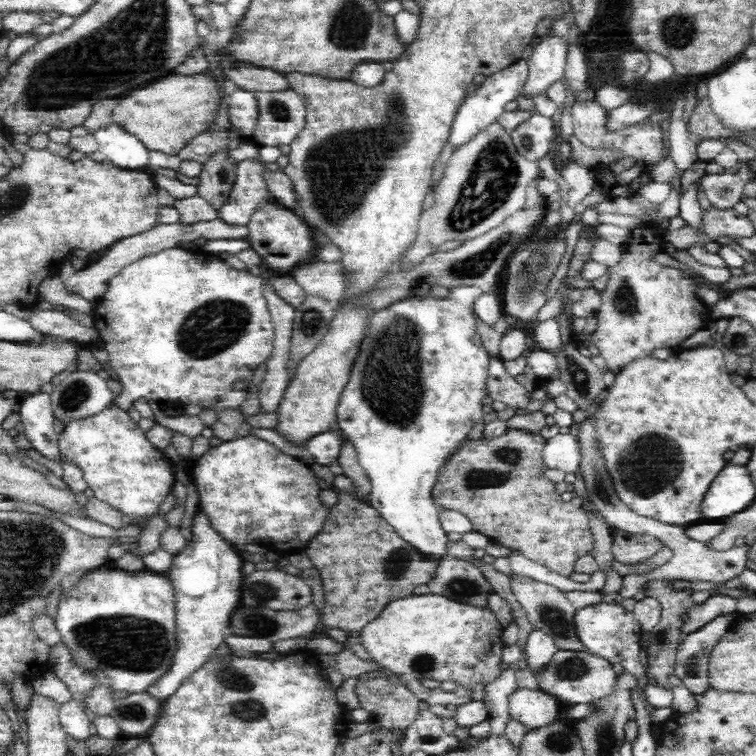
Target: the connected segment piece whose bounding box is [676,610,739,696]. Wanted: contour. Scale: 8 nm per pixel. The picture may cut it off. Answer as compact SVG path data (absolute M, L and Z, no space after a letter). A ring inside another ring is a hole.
M739 612L714 617L704 628L682 640L676 656L676 676L696 696L708 692L708 655L716 641L732 626Z

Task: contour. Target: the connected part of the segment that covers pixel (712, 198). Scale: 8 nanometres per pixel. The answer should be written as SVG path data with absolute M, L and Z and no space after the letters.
M706 173L700 183L706 199L716 212L724 212L741 201L744 186L736 184L736 173Z

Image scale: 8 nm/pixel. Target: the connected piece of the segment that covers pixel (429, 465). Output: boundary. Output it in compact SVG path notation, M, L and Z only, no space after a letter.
M460 286L451 291L449 298L436 298L428 296L428 298L408 298L404 302L398 302L390 308L378 310L370 322L370 330L368 336L364 338L360 356L356 358L356 366L352 370L352 378L348 382L348 386L344 388L344 393L341 397L341 402L338 408L338 427L345 433L348 440L352 440L356 452L358 454L359 464L364 468L368 479L371 482L371 493L369 504L372 505L380 516L392 527L392 531L396 533L404 543L408 544L410 549L423 560L429 564L440 564L442 558L448 554L449 540L447 533L442 529L439 521L440 508L436 506L433 501L431 492L433 484L438 476L438 468L444 464L448 456L452 455L456 448L459 447L460 442L465 440L470 433L470 430L475 426L478 420L482 420L482 400L486 396L484 381L487 375L487 368L489 365L490 355L484 348L481 337L478 336L474 319L471 315L472 302L478 298L483 290L477 286Z

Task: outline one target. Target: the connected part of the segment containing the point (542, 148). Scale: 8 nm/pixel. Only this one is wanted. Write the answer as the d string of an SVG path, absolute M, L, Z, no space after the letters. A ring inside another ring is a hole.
M533 112L528 120L512 129L511 137L520 155L537 162L551 152L552 142L556 138L554 120Z

